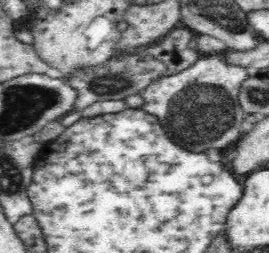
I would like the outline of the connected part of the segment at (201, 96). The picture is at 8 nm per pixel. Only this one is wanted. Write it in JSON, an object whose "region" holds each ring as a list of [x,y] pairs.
{"region":[[[207,54],[189,68],[155,80],[139,91],[143,98],[140,108],[159,118],[165,133],[181,148],[189,148],[191,152],[225,148],[241,136],[239,130],[247,114],[239,104],[239,88],[252,74],[245,67],[225,63],[223,54]]]}

